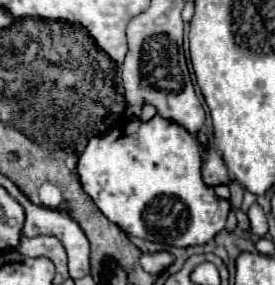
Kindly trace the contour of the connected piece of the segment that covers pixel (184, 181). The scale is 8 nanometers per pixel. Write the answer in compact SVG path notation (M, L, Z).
M154 115L150 121L138 121L136 133L126 135L122 127L106 135L92 137L78 159L78 177L84 191L94 199L100 211L116 223L124 233L148 241L166 243L174 247L190 247L208 243L218 231L226 227L230 201L220 199L202 179L202 155L196 137L178 121Z

